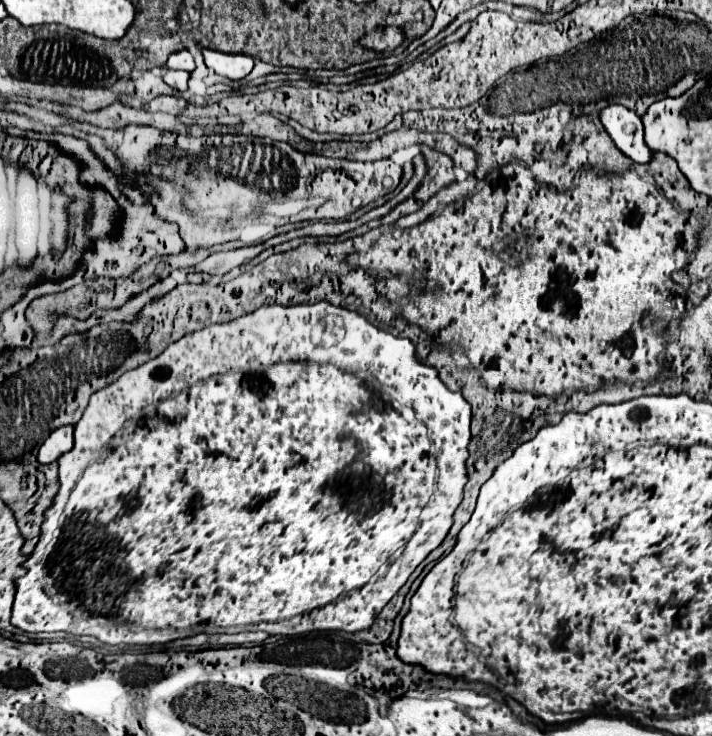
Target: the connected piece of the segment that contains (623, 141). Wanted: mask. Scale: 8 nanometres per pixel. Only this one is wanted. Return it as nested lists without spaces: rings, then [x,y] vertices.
[[[608,105],[600,113],[600,121],[616,147],[630,157],[634,163],[650,163],[652,161],[652,151],[644,143],[644,125],[642,119],[622,107],[622,105]]]

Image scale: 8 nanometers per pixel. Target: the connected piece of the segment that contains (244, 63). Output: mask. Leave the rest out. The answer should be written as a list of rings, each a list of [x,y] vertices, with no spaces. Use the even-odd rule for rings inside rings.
[[[204,49],[202,55],[208,69],[228,79],[244,79],[254,67],[254,59],[248,55],[232,55],[232,53],[212,51],[212,49]]]

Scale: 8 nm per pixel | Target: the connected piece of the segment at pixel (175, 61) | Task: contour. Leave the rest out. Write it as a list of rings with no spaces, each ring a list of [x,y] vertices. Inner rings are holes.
[[[178,51],[178,53],[172,53],[168,57],[168,63],[166,67],[170,69],[184,69],[184,71],[194,71],[194,59],[190,55],[190,51]]]

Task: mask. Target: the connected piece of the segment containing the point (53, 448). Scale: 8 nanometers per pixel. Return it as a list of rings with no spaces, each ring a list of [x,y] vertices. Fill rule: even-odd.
[[[64,425],[64,427],[52,431],[50,437],[42,443],[42,447],[38,451],[38,463],[46,465],[46,463],[52,463],[52,461],[58,461],[60,455],[70,451],[72,443],[74,443],[72,433],[74,433],[72,425]]]

